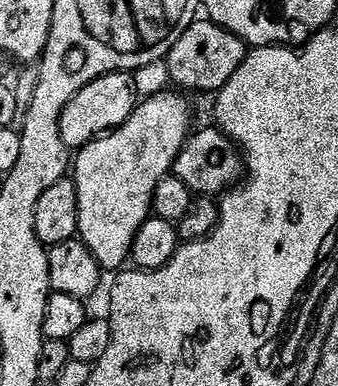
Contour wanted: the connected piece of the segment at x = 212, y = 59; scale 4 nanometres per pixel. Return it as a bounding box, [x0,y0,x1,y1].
[165,20,248,92]

